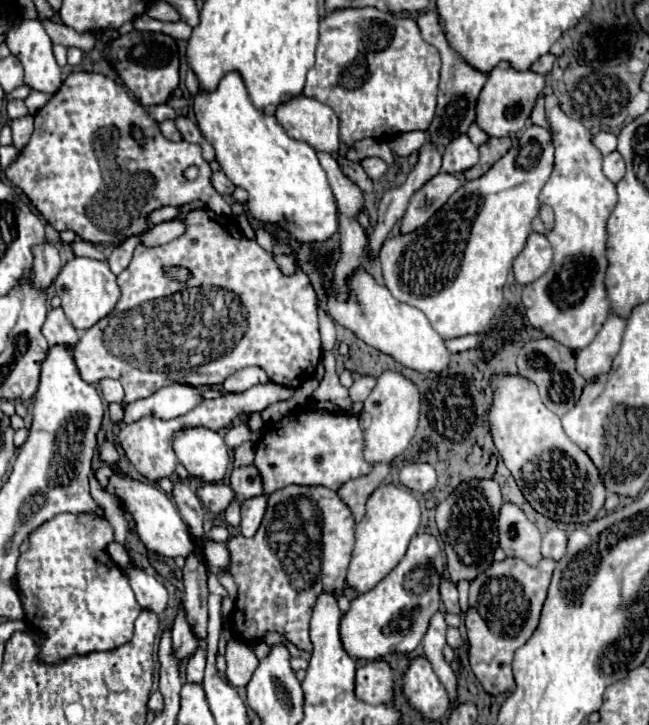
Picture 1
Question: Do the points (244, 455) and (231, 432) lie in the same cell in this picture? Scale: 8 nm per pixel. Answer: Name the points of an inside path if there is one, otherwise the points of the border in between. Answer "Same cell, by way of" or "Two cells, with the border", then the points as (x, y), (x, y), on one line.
Two cells, with the border (231, 452), (233, 450), (236, 450), (238, 447), (240, 447), (240, 445), (242, 445), (242, 443), (245, 443), (246, 441), (255, 442)

